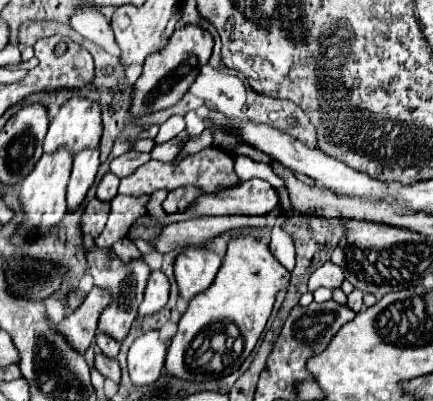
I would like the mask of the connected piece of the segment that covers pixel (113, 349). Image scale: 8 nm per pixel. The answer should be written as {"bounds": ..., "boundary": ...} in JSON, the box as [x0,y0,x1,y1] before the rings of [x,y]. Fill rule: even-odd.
{"bounds":[97,333,119,359],"boundary":[[[99,333],[97,335],[97,347],[99,347],[101,353],[105,353],[107,357],[113,357],[113,359],[119,353],[119,341],[113,339],[113,337],[109,337],[107,333]]]}

